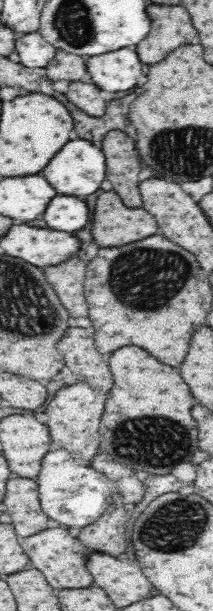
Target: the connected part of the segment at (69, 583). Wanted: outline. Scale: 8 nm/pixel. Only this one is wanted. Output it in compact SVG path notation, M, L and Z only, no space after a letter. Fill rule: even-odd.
M62 526L47 528L32 536L21 537L19 543L29 557L30 567L40 570L52 588L84 588L92 584L92 576L87 570L88 548L78 537L70 536L68 529Z

